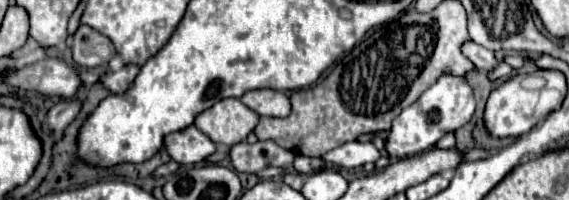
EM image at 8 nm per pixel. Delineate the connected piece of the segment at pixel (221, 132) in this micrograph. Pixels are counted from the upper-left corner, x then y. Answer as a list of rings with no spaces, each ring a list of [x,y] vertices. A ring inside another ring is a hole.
[[[228,97],[214,103],[210,109],[196,115],[194,125],[208,135],[214,143],[236,145],[246,139],[246,135],[258,123],[258,113],[242,105],[240,99]]]

